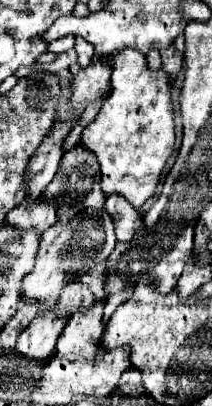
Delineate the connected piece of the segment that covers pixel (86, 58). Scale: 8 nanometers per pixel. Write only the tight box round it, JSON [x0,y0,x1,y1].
[75,38,93,66]

